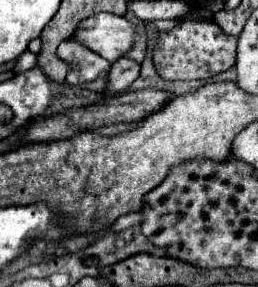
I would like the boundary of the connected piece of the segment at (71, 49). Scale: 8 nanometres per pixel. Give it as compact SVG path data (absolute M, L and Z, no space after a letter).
M65 39L57 47L57 57L61 61L69 63L69 67L71 67L67 73L67 79L65 79L65 83L71 87L85 85L85 83L97 79L99 73L107 73L107 69L111 67L111 63L107 63L97 53L83 47L81 43L75 43L73 39Z

